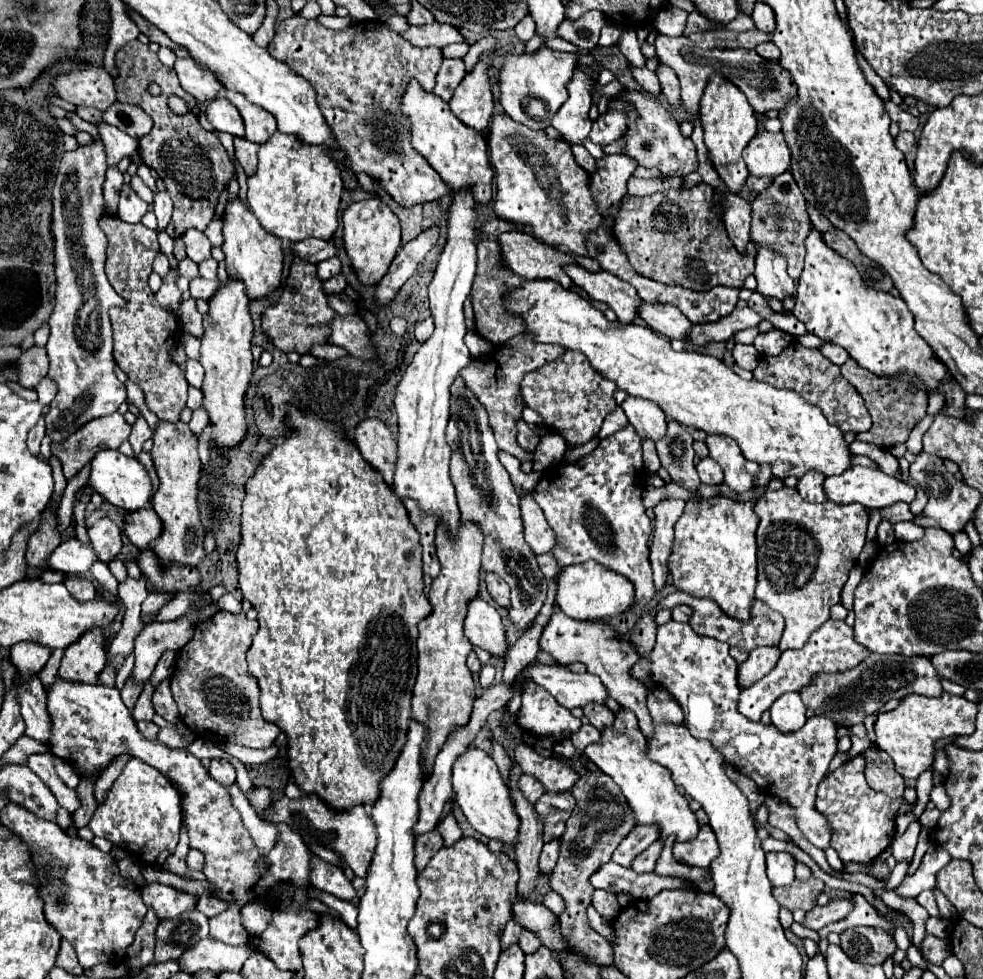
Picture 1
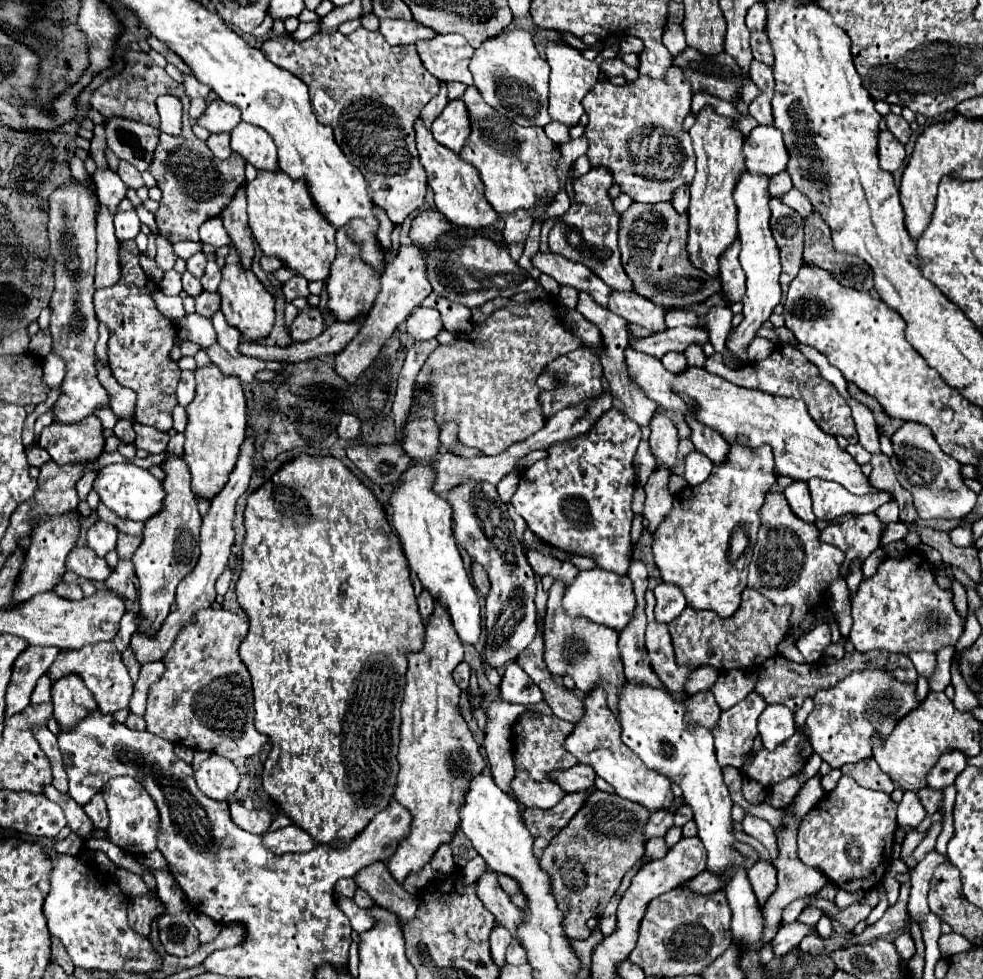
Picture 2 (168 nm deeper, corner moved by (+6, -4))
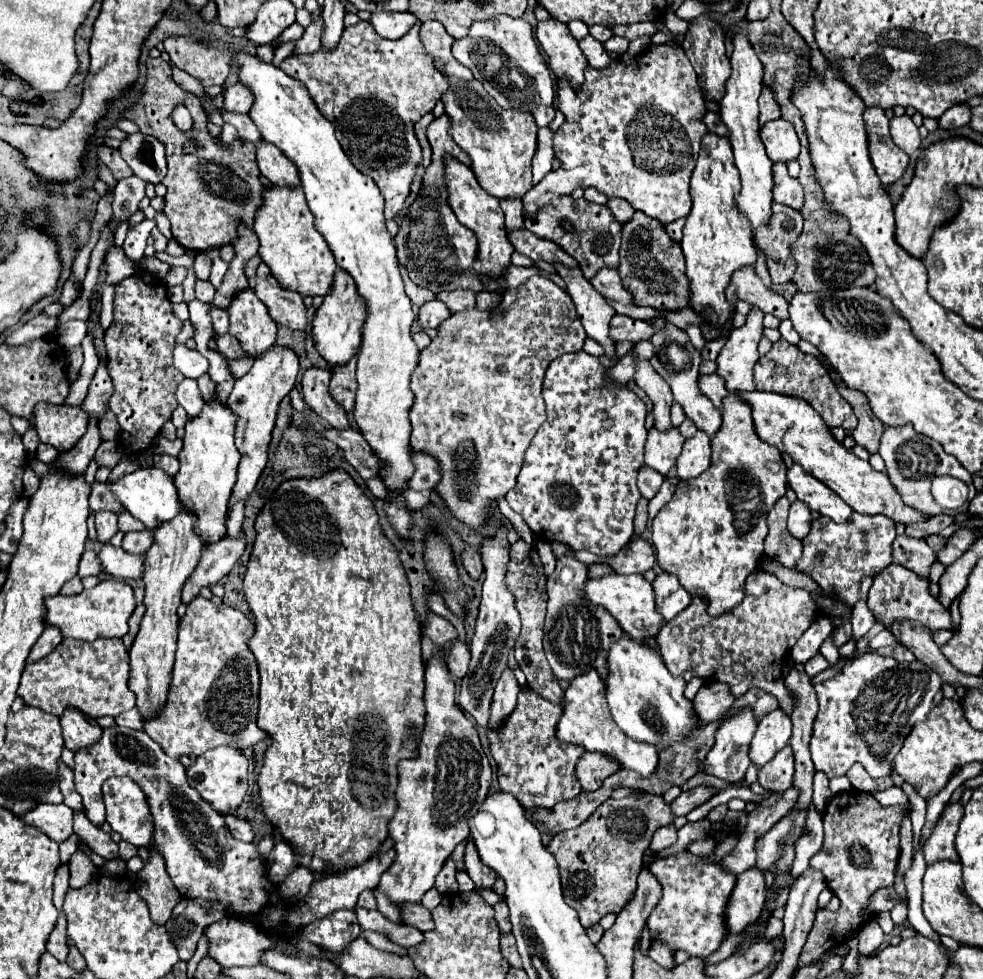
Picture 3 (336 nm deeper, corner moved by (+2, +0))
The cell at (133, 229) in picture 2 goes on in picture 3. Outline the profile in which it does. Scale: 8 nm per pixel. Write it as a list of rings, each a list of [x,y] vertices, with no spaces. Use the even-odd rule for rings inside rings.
[[[142,220],[140,224],[136,224],[136,226],[132,226],[130,230],[128,230],[128,236],[126,236],[126,240],[124,240],[124,252],[126,252],[126,256],[130,258],[130,260],[140,260],[142,256],[144,256],[144,248],[146,248],[146,240],[148,240],[148,236],[150,236],[150,230],[154,228],[156,224],[152,222],[152,220]]]

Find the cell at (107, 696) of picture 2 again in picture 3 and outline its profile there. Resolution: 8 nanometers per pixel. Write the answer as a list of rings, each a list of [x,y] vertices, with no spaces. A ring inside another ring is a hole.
[[[64,638],[62,644],[44,660],[25,666],[17,695],[22,696],[28,706],[38,706],[54,716],[60,716],[64,712],[64,706],[74,706],[92,718],[120,714],[116,718],[118,726],[142,728],[144,720],[140,716],[140,710],[134,708],[136,696],[128,688],[128,678],[128,650],[124,648],[122,638],[100,638],[96,642]]]

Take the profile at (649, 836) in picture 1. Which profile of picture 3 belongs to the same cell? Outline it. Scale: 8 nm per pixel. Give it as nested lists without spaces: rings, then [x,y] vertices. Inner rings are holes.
[[[696,786],[692,790],[686,790],[682,792],[672,804],[670,804],[670,810],[672,814],[678,818],[678,816],[686,816],[692,808],[704,804],[706,800],[710,800],[714,794],[718,794],[720,790],[714,788],[714,786]]]

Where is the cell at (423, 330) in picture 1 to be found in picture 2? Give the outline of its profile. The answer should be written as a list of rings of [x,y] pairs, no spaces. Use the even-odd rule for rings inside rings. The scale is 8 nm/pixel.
[[[418,306],[406,320],[406,330],[414,340],[428,340],[434,338],[442,330],[440,312],[434,308]]]

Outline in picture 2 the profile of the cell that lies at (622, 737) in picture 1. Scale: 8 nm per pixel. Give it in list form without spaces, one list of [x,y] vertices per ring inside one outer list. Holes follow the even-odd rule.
[[[592,688],[590,694],[584,698],[584,716],[574,724],[574,730],[564,742],[564,748],[576,756],[582,764],[588,764],[596,770],[600,778],[604,778],[610,786],[616,788],[616,794],[638,802],[646,806],[650,812],[658,812],[660,808],[670,808],[672,806],[672,790],[670,790],[670,780],[662,776],[656,770],[644,768],[644,762],[620,740],[620,724],[616,716],[610,712],[606,706],[604,690],[602,688]]]

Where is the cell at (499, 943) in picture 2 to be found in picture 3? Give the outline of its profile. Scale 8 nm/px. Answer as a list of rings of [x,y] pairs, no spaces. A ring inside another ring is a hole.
[[[498,902],[494,906],[496,910],[496,922],[498,922],[498,928],[502,934],[510,934],[510,920],[508,920],[508,906],[504,902]]]

